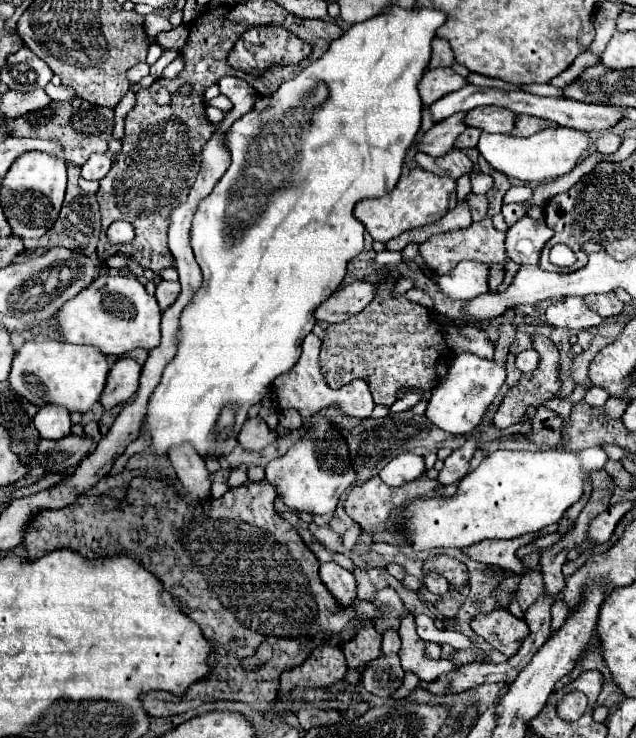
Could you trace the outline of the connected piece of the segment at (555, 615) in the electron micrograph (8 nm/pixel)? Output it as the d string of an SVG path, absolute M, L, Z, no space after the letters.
M556 601L552 605L552 631L556 631L556 627L560 627L568 617L568 605L566 601Z

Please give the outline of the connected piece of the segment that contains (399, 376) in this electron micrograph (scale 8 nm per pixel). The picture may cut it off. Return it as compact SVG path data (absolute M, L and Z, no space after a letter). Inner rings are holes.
M388 275L386 281L376 285L376 295L372 303L360 311L358 315L350 317L344 323L330 325L326 329L326 337L322 339L322 349L320 349L320 369L326 379L326 383L332 389L340 389L342 385L348 385L352 379L362 379L368 383L374 403L376 405L386 405L390 407L400 391L432 391L434 387L440 385L440 381L446 377L450 369L450 361L454 361L454 351L446 347L444 339L444 325L438 323L434 313L414 301L408 301L404 295L394 297L394 287L400 275Z

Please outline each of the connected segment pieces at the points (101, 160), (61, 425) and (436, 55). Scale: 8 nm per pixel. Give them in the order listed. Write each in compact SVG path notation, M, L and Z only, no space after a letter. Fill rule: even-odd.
M106 153L102 155L92 155L84 165L82 165L82 177L88 181L100 181L102 177L106 177L106 173L110 171L110 157Z
M44 405L34 417L34 425L42 439L62 439L70 435L70 411L60 405Z
M434 37L432 41L432 57L430 57L430 63L428 67L436 69L436 67L452 67L454 61L454 55L452 55L452 49L448 45L446 39L440 39L440 37Z

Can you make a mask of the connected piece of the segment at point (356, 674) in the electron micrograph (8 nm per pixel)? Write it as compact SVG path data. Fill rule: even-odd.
M366 623L360 633L356 635L356 639L352 639L350 643L344 645L344 657L348 663L348 673L346 673L346 681L352 685L360 683L360 665L366 665L372 659L378 659L380 655L380 643L382 643L382 635L374 629L374 625Z

